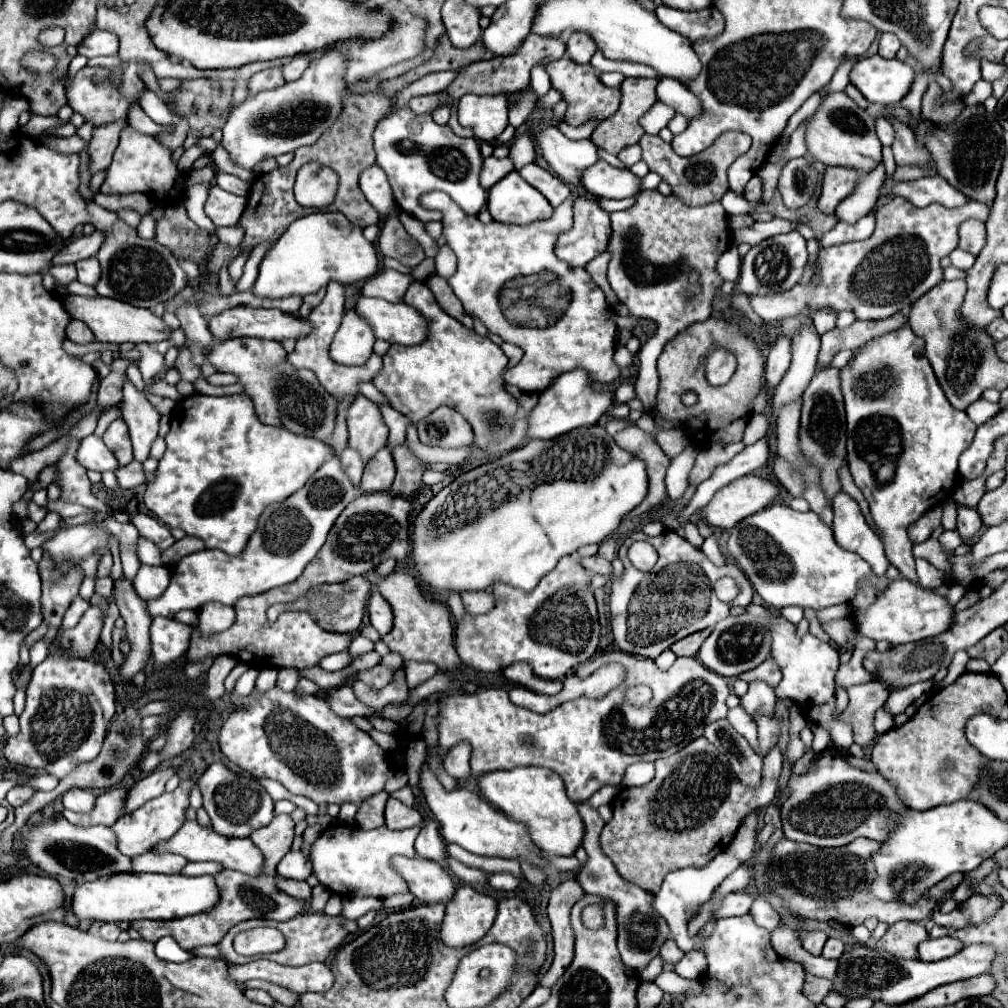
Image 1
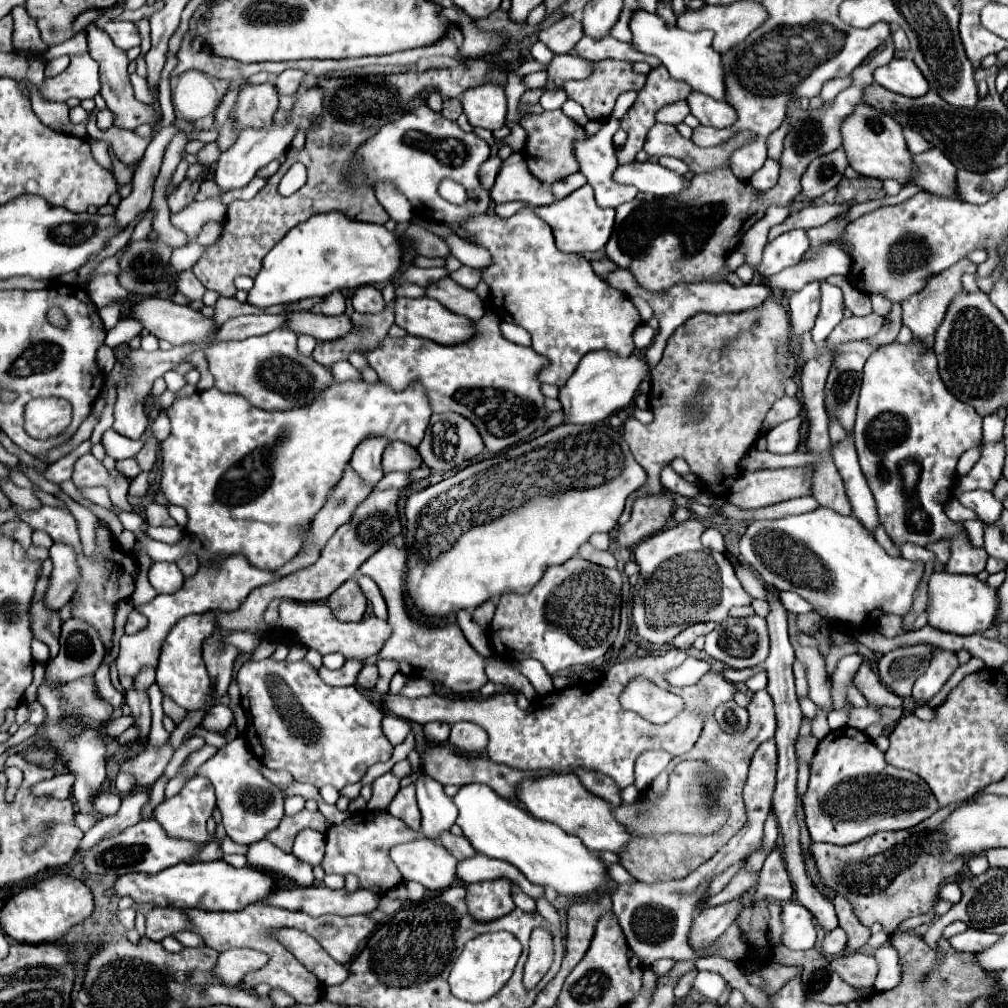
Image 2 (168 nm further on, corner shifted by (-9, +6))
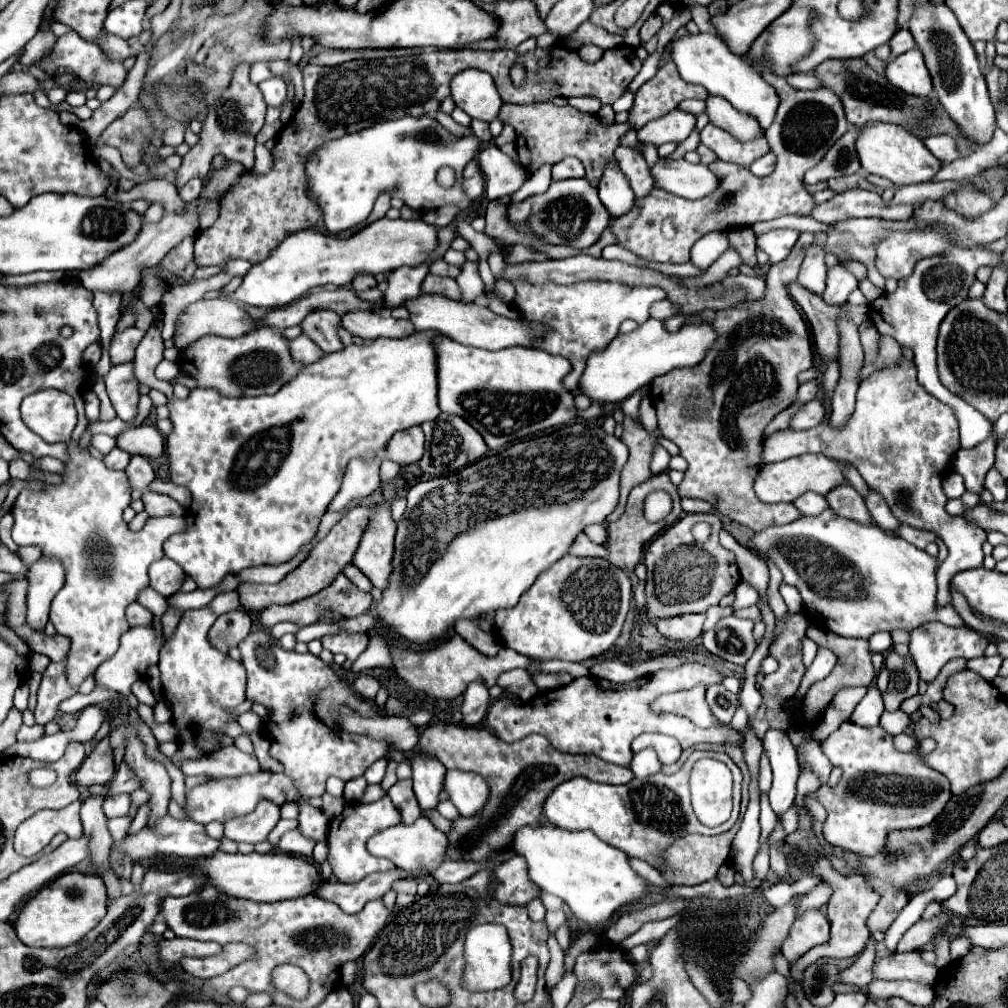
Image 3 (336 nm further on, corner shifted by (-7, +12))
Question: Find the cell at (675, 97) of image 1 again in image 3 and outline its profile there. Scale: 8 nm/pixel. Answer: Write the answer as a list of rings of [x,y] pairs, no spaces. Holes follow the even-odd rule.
[[[710,95],[706,99],[706,113],[710,117],[710,123],[732,133],[740,141],[750,141],[762,135],[762,127],[756,121],[756,117],[736,111],[726,99]]]

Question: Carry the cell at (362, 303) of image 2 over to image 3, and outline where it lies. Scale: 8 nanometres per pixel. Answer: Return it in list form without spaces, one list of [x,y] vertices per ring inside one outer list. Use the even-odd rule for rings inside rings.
[[[358,273],[354,279],[352,279],[352,287],[356,291],[366,291],[370,287],[376,287],[376,277],[374,275],[368,275],[368,273]]]

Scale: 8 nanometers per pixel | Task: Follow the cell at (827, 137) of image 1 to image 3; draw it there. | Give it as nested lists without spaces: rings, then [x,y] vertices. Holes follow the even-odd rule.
[[[874,123],[874,125],[866,125],[856,141],[856,151],[862,163],[862,169],[866,173],[884,177],[888,181],[892,181],[896,187],[902,185],[916,185],[916,183],[926,183],[932,181],[932,177],[940,171],[942,161],[936,159],[928,147],[924,145],[924,141],[916,135],[912,135],[908,129],[904,127],[896,127],[892,123]]]

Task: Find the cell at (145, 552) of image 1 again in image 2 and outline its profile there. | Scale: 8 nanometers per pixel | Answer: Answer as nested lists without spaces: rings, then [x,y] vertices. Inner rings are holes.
[[[178,525],[176,527],[148,527],[146,533],[148,533],[148,537],[162,541],[162,543],[170,543],[170,545],[178,543],[184,535],[184,531]]]

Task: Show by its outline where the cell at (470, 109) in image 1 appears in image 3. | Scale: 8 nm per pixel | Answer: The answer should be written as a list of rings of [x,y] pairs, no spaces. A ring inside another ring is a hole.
[[[480,69],[460,71],[450,83],[450,97],[456,107],[464,109],[472,119],[494,121],[502,99],[496,91],[492,77]]]

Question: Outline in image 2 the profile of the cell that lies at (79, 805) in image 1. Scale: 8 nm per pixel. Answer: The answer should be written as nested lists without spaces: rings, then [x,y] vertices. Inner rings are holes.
[[[98,791],[94,797],[94,809],[100,815],[110,815],[118,811],[118,801],[120,797],[116,793],[106,793],[106,791]]]

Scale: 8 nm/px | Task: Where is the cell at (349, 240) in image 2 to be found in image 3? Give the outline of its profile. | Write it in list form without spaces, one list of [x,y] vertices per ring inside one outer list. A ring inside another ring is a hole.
[[[382,217],[348,239],[326,237],[318,229],[298,231],[296,235],[290,235],[276,251],[272,251],[268,261],[254,265],[244,275],[242,285],[234,293],[230,293],[230,299],[242,305],[256,305],[266,309],[282,307],[300,299],[312,287],[320,287],[326,283],[344,287],[352,281],[352,275],[356,275],[358,271],[380,275],[390,273],[402,265],[416,267],[428,261],[436,247],[438,229],[422,219],[404,221]]]

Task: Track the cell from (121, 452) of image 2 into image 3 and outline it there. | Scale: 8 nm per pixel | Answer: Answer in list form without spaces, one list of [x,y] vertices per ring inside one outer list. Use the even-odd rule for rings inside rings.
[[[140,425],[120,433],[118,447],[130,455],[156,459],[164,455],[164,437],[154,425]]]

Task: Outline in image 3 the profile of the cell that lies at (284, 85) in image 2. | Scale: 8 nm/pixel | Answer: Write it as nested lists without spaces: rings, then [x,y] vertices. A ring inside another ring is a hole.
[[[272,77],[260,83],[260,89],[264,93],[266,105],[270,107],[280,107],[286,101],[286,83],[282,77]]]

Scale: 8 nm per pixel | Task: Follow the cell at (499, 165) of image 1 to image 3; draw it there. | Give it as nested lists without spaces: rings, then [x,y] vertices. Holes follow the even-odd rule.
[[[472,159],[472,161],[466,165],[466,169],[464,169],[462,191],[464,191],[464,195],[466,195],[470,201],[478,199],[478,197],[482,195],[482,191],[484,191],[484,177],[482,177],[482,173],[480,173],[480,169],[478,169],[476,159]]]

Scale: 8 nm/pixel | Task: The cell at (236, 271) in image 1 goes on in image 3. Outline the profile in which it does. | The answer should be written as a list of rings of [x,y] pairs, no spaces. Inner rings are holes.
[[[234,259],[228,263],[228,267],[210,277],[210,279],[196,279],[196,281],[190,281],[186,285],[180,285],[180,287],[170,287],[164,297],[162,297],[162,313],[164,313],[164,327],[162,327],[162,341],[170,339],[174,335],[174,323],[176,319],[180,317],[180,313],[190,305],[190,303],[196,303],[204,297],[206,291],[216,291],[216,289],[222,289],[226,283],[230,283],[230,279],[234,275],[246,275],[248,269],[252,267],[250,261],[246,259]]]

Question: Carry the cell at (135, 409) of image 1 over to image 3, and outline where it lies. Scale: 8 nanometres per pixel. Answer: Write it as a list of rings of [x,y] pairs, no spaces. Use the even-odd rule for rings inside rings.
[[[134,455],[126,467],[126,477],[128,477],[128,483],[132,489],[138,489],[138,491],[144,491],[154,479],[154,469],[152,465],[148,463],[148,459],[140,457],[140,455]]]

